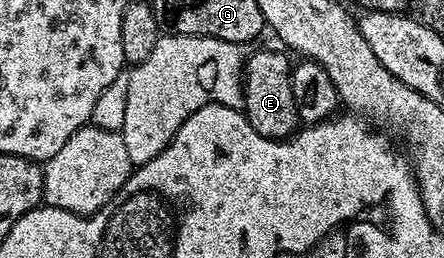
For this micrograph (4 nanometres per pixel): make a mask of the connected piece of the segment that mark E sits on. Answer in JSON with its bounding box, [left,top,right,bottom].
[242,50,301,141]

